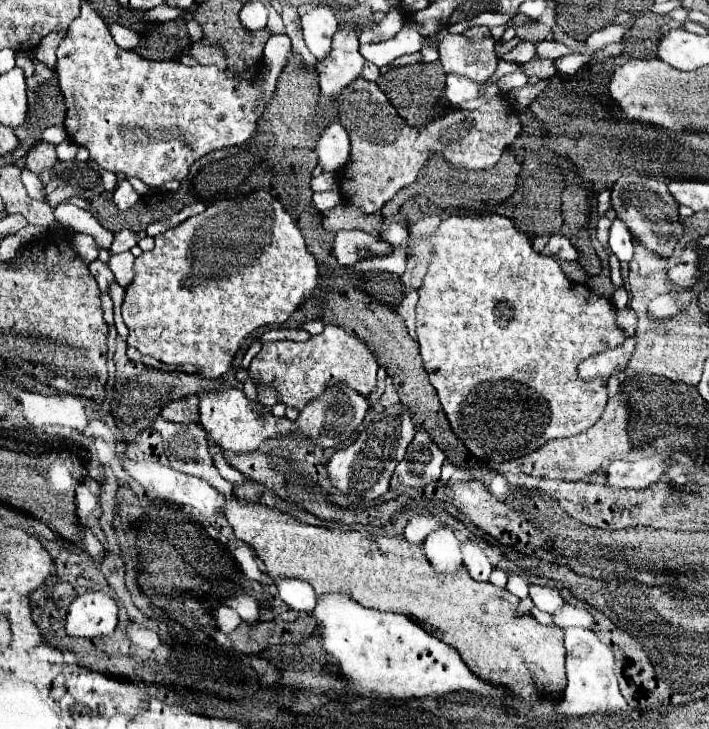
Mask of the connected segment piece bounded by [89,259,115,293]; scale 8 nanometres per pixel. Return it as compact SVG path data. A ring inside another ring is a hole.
M95 259L95 261L91 261L91 263L89 263L89 271L91 271L91 275L95 277L95 281L99 283L99 289L101 289L103 293L107 293L109 285L115 281L115 277L113 277L111 269L107 267L107 263L103 263L103 261Z

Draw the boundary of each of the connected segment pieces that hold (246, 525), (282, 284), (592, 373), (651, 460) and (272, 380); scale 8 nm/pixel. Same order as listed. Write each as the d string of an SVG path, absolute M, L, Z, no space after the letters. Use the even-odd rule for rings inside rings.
M189 425L187 431L191 437L189 441L193 441L193 445L189 445L189 455L185 455L187 451L181 447L183 451L177 453L183 455L173 455L169 461L171 467L205 479L223 495L223 513L233 527L235 537L255 549L271 579L277 581L283 575L297 577L311 583L317 595L343 591L353 595L353 599L365 607L409 615L411 619L419 621L419 625L425 625L425 631L455 647L477 677L507 685L515 695L531 705L539 699L539 693L563 693L563 631L553 625L543 625L529 615L515 619L519 599L507 589L495 587L489 581L475 581L465 565L461 565L455 573L437 573L425 557L423 543L413 545L403 535L371 535L369 531L325 529L319 525L301 523L277 507L239 499L233 493L233 485L223 479L213 465L205 431L201 431L199 425Z
M261 189L261 191L253 191L253 193L249 193L245 197L239 197L239 199L215 201L201 215L195 215L195 217L183 221L181 225L177 225L173 229L167 229L165 233L157 235L155 237L155 247L135 259L135 277L133 277L133 283L125 289L125 301L123 301L123 321L125 321L127 329L129 329L127 345L135 347L143 355L153 355L155 359L159 359L159 361L163 361L167 365L185 365L185 363L195 365L195 367L201 369L199 377L203 377L203 379L217 379L217 377L225 375L227 371L231 371L235 353L239 351L243 339L251 331L255 331L255 329L259 329L263 325L285 323L293 315L293 311L297 307L301 307L313 295L313 291L317 287L317 279L319 279L317 263L307 253L301 231L295 227L293 219L285 213L281 203L271 193Z
M627 337L623 345L597 353L585 361L579 363L579 375L581 379L593 379L593 377L611 377L615 373L621 373L625 363L629 361L631 353L635 349L635 339Z
M665 449L637 461L625 461L625 459L611 461L605 467L607 483L611 487L637 487L637 489L649 487L657 483L657 479L661 477L661 473L667 471L671 461L673 457Z
M325 325L323 333L309 337L307 341L273 341L265 343L261 353L251 361L249 371L255 383L263 381L279 391L281 403L301 409L305 403L315 399L327 385L345 383L359 391L361 395L369 395L375 389L377 375L377 359L371 347L365 345L359 337L349 335L345 329L337 325Z

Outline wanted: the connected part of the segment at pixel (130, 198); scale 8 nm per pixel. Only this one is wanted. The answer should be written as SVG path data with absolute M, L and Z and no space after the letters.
M127 179L117 185L117 191L113 194L114 203L122 211L131 207L137 199L139 199L139 195L135 193L135 189L131 187L131 183Z

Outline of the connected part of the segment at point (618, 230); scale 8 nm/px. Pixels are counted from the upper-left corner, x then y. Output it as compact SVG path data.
M615 217L613 225L611 225L611 233L609 233L609 247L611 251L617 255L619 261L631 261L633 253L635 253L635 239L631 235L631 231L627 229L627 225Z

